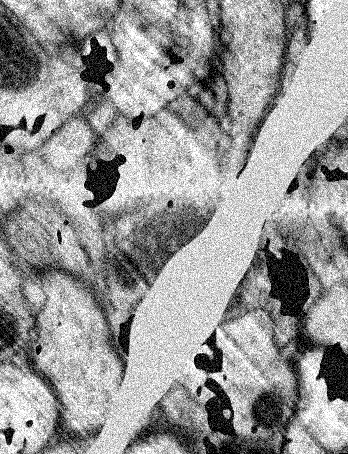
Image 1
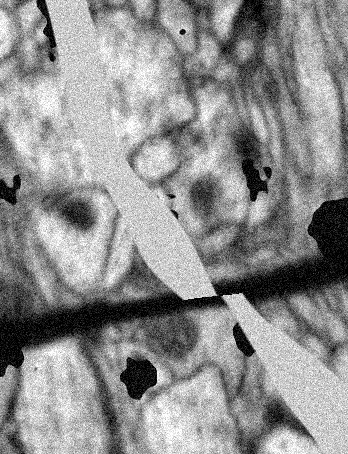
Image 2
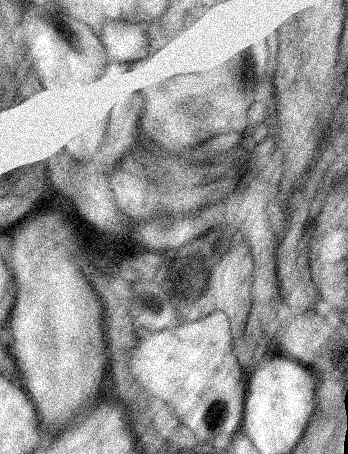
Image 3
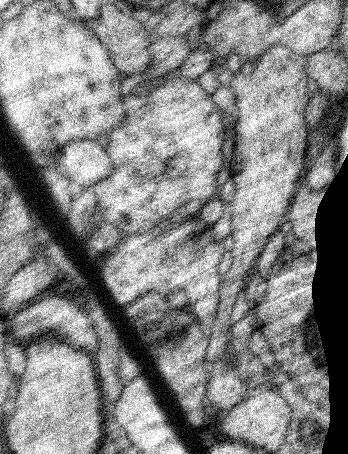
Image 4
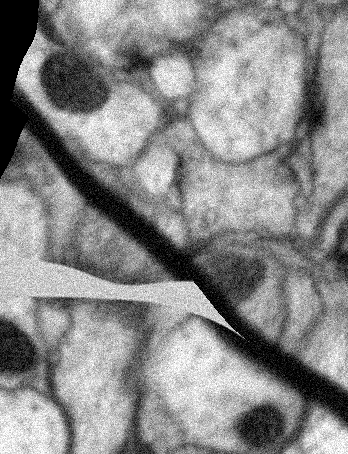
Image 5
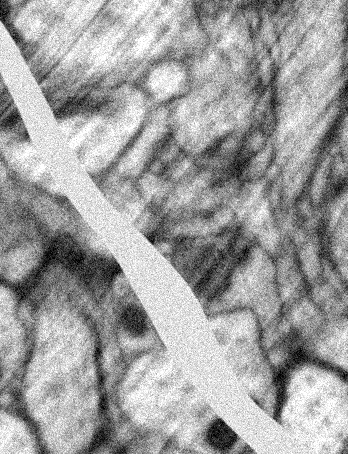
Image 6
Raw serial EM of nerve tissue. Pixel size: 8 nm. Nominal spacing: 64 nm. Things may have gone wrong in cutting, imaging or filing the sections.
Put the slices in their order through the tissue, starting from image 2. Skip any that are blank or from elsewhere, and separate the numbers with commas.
2, 3, 6, 4, 1, 5

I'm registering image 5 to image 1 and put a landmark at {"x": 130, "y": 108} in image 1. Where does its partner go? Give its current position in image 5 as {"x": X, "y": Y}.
{"x": 215, "y": 146}

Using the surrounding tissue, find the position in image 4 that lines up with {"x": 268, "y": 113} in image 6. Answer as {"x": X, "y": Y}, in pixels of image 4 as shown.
{"x": 229, "y": 183}

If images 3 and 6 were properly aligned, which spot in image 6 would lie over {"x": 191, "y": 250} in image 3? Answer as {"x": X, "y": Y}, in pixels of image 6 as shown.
{"x": 206, "y": 243}

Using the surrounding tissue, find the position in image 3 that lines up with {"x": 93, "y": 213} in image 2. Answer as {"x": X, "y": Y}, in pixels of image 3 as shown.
{"x": 84, "y": 46}

